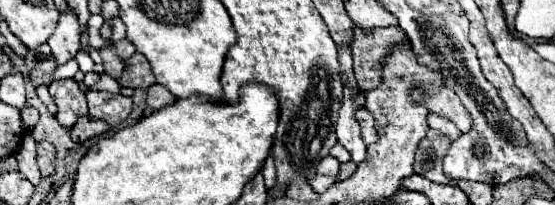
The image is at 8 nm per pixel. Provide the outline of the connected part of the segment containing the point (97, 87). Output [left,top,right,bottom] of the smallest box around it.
[87,73,121,93]

